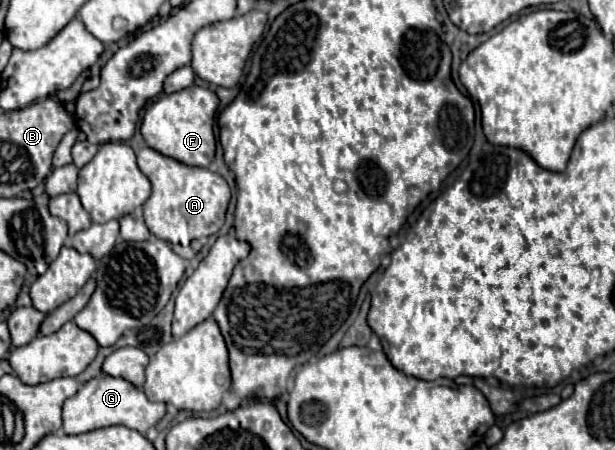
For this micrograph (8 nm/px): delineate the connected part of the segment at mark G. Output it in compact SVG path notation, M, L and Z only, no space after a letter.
M103 374L103 376L95 376L89 382L85 382L75 396L65 400L63 432L65 434L83 434L83 432L91 432L97 428L121 424L121 426L127 426L131 430L145 434L151 426L155 426L163 418L165 408L167 406L163 402L147 400L143 390L133 388L133 384L129 384L127 380Z

